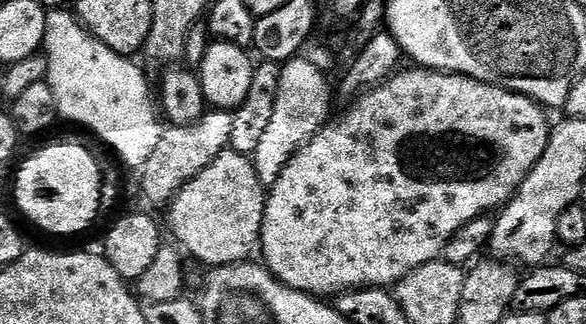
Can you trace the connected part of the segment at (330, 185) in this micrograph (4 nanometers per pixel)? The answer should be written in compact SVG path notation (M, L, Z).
M410 66L407 72L395 72L383 84L361 93L351 104L354 105L339 120L334 118L322 125L321 130L291 158L288 166L284 166L280 178L269 185L266 194L260 241L261 263L285 288L315 298L337 298L344 292L353 292L359 288L393 286L412 270L439 259L451 238L464 226L468 226L468 222L509 204L524 178L534 169L536 162L540 162L548 146L552 127L552 120L546 117L549 116L547 109L524 94L509 92L506 88L497 88L460 76L456 72L435 72L421 66Z

